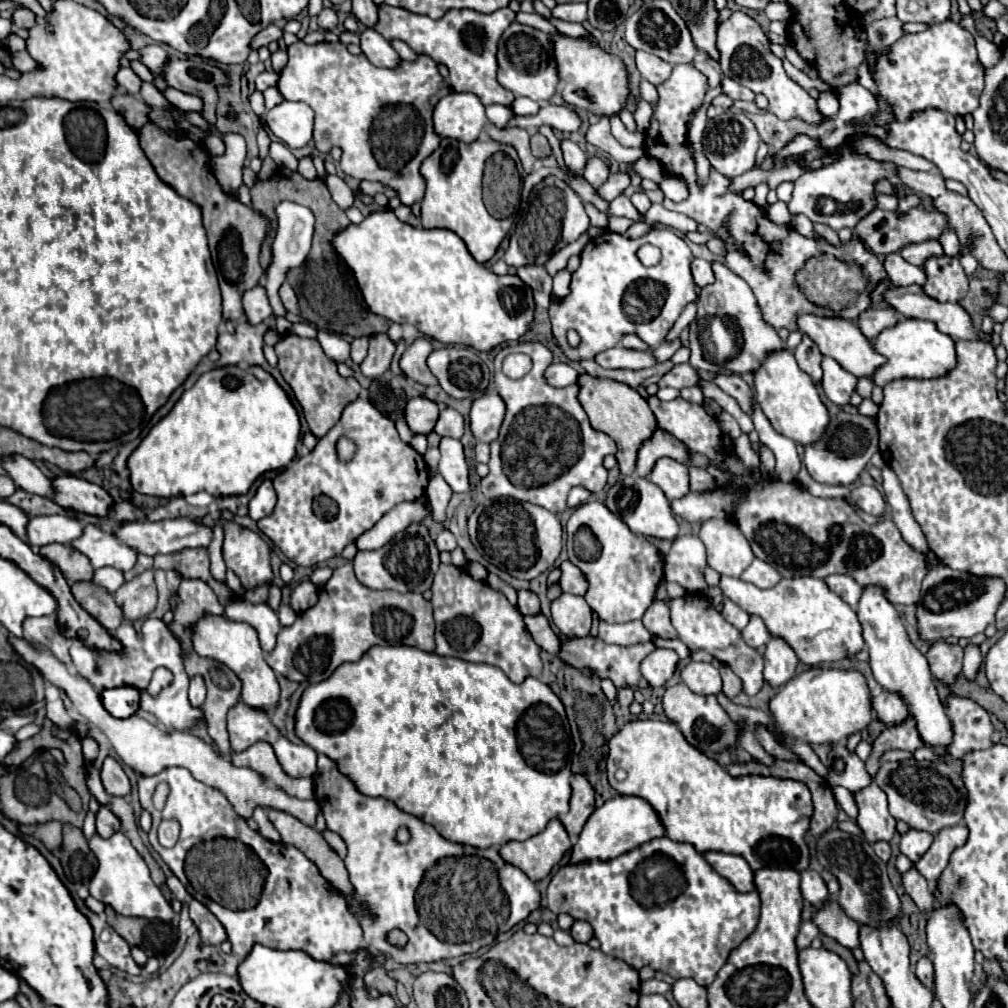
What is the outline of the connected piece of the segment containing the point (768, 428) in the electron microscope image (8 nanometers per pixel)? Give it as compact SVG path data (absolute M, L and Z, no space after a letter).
M755 398L751 402L751 406L753 406L751 420L755 424L755 430L759 432L759 440L767 448L771 448L775 458L777 458L775 478L781 480L781 482L795 482L797 474L799 474L799 468L801 468L801 456L797 452L797 444L773 430L773 426L765 418L765 414L761 412L761 406L757 404Z

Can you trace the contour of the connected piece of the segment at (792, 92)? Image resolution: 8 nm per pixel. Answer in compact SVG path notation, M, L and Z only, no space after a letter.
M733 12L729 20L725 20L717 28L717 50L721 54L721 70L727 78L751 88L755 94L765 94L769 98L771 112L779 116L781 120L789 118L803 118L811 124L817 124L823 120L823 116L815 108L815 100L797 84L793 82L785 68L781 58L777 58L767 44L763 28L745 12Z

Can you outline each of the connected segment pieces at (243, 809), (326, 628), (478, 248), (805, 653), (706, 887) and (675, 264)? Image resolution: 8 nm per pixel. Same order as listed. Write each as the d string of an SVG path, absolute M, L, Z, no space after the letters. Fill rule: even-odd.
M85 680L85 718L103 730L103 734L109 738L109 742L113 744L113 748L121 756L121 760L125 764L129 764L131 768L135 768L135 772L139 772L141 776L155 776L169 766L183 766L183 768L191 770L191 774L197 780L201 780L203 784L209 784L209 786L217 788L219 792L223 792L225 796L229 796L229 800L233 800L233 806L239 808L237 814L241 814L245 818L251 818L253 810L257 806L263 806L263 808L287 812L287 814L299 818L303 824L315 826L315 816L317 816L315 800L299 800L299 798L289 796L285 790L271 786L257 770L235 766L227 756L223 756L211 744L199 740L197 736L193 736L189 732L167 734L159 726L153 726L135 714L129 718L123 718L123 720L109 716L109 712L105 712L105 706L101 704L99 692L87 680Z
M347 562L337 570L333 570L333 576L329 578L329 582L319 590L319 602L309 610L301 612L293 626L287 626L279 632L277 646L267 656L267 664L275 672L287 676L289 680L317 684L327 680L343 662L357 662L371 646L377 646L377 644L379 646L405 644L405 646L421 648L425 652L433 652L435 650L433 632L435 632L435 624L433 624L433 610L429 600L425 600L421 594L415 594L415 592L401 594L393 590L371 590L357 580L353 564Z
M441 138L441 144L429 158L421 164L421 176L425 178L427 192L421 202L421 222L425 228L447 228L463 238L471 256L485 264L499 248L515 224L515 216L497 219L489 216L483 200L481 200L481 168L485 160L498 151L511 155L517 164L518 172L523 176L524 169L515 149L495 140L475 140L465 144L453 138Z
M721 576L719 588L724 598L739 604L745 612L761 616L771 636L783 638L809 666L857 654L865 644L855 610L819 578L783 578L773 588L757 588L741 578Z
M667 836L645 842L611 860L589 860L561 866L549 882L547 900L551 912L567 912L573 918L587 920L593 926L595 938L605 954L625 960L635 970L651 966L653 970L661 970L675 980L693 978L705 986L715 980L729 954L753 932L759 920L757 892L737 892L735 886L719 876L691 844L679 844Z
M651 228L649 234L633 240L615 232L603 232L591 238L581 252L581 266L573 272L571 294L563 302L551 302L549 318L553 324L553 336L569 360L593 360L599 352L605 352L619 344L623 334L637 334L649 348L657 348L683 308L697 300L695 284L691 276L693 254L683 238L669 228ZM645 242L661 250L661 262L657 266L643 266L635 256L637 248ZM569 328L575 328L581 336L581 346L571 348L565 340Z

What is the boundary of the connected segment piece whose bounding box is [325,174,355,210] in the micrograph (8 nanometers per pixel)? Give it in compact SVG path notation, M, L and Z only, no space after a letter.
M327 176L325 178L325 182L329 184L329 192L331 192L331 196L333 196L333 200L335 200L335 204L339 206L339 208L343 208L343 210L347 210L347 208L351 208L353 206L353 202L355 202L355 192L339 178L339 176Z

